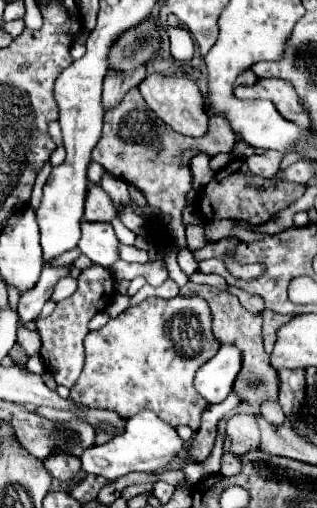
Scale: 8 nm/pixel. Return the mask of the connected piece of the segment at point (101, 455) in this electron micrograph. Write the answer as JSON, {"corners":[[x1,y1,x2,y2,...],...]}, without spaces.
{"corners":[[145,410,127,420,127,430,121,436,113,438,103,446,87,448,81,454,81,464,83,470,89,474,117,480,129,472,157,472,161,468,167,468,183,450,185,450,185,440,179,438,177,430,165,424,163,420,159,420,153,412]]}

